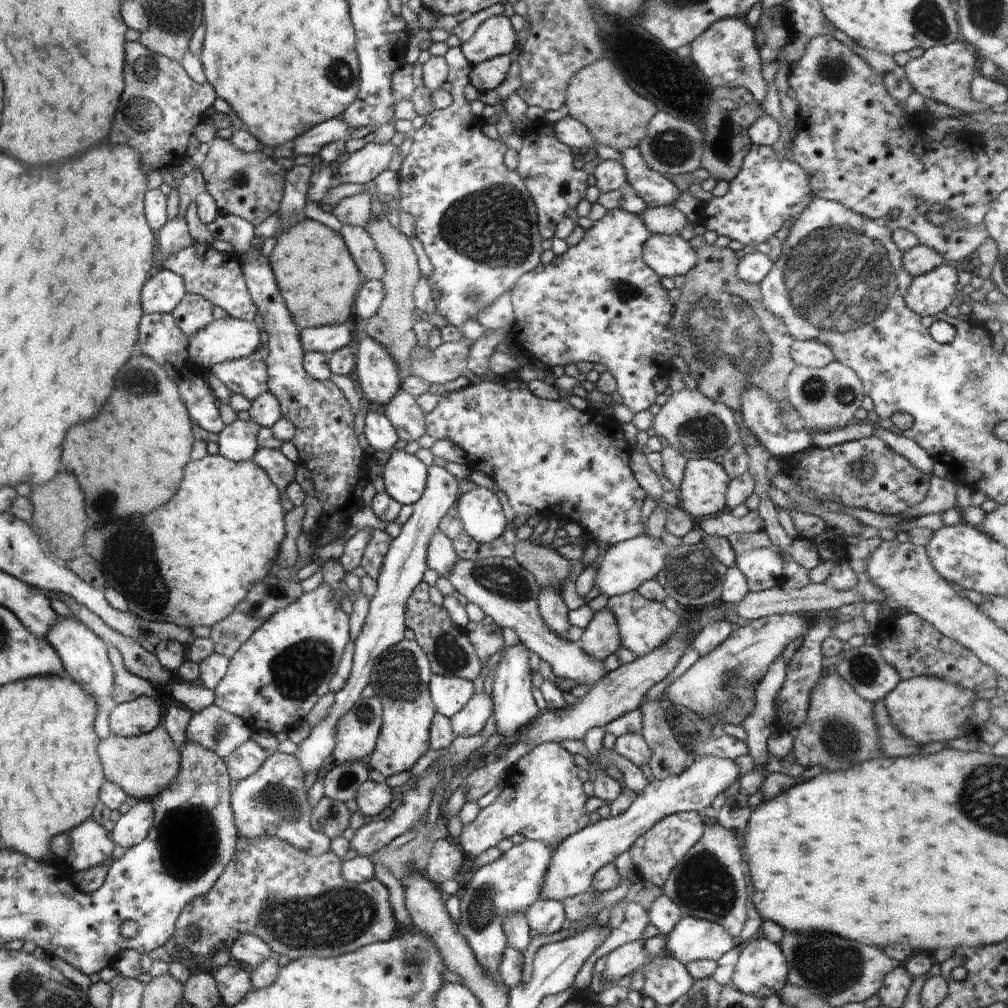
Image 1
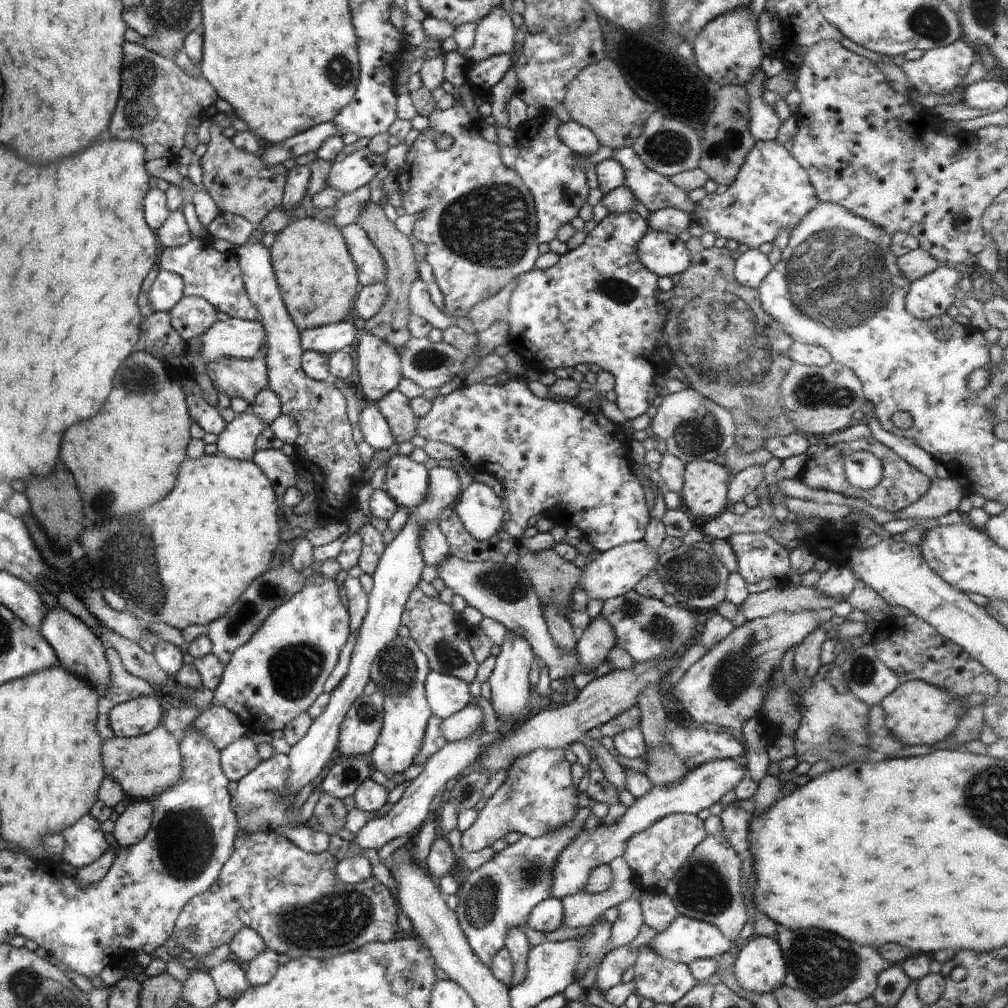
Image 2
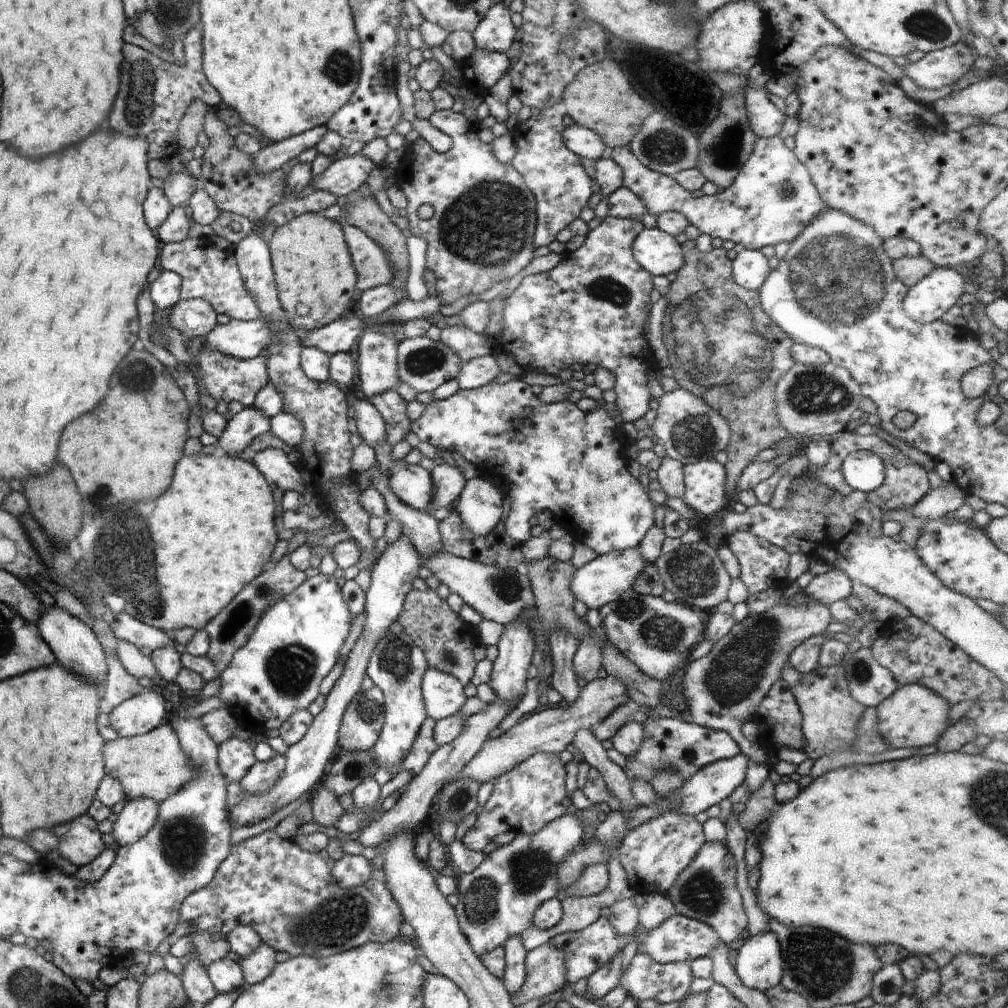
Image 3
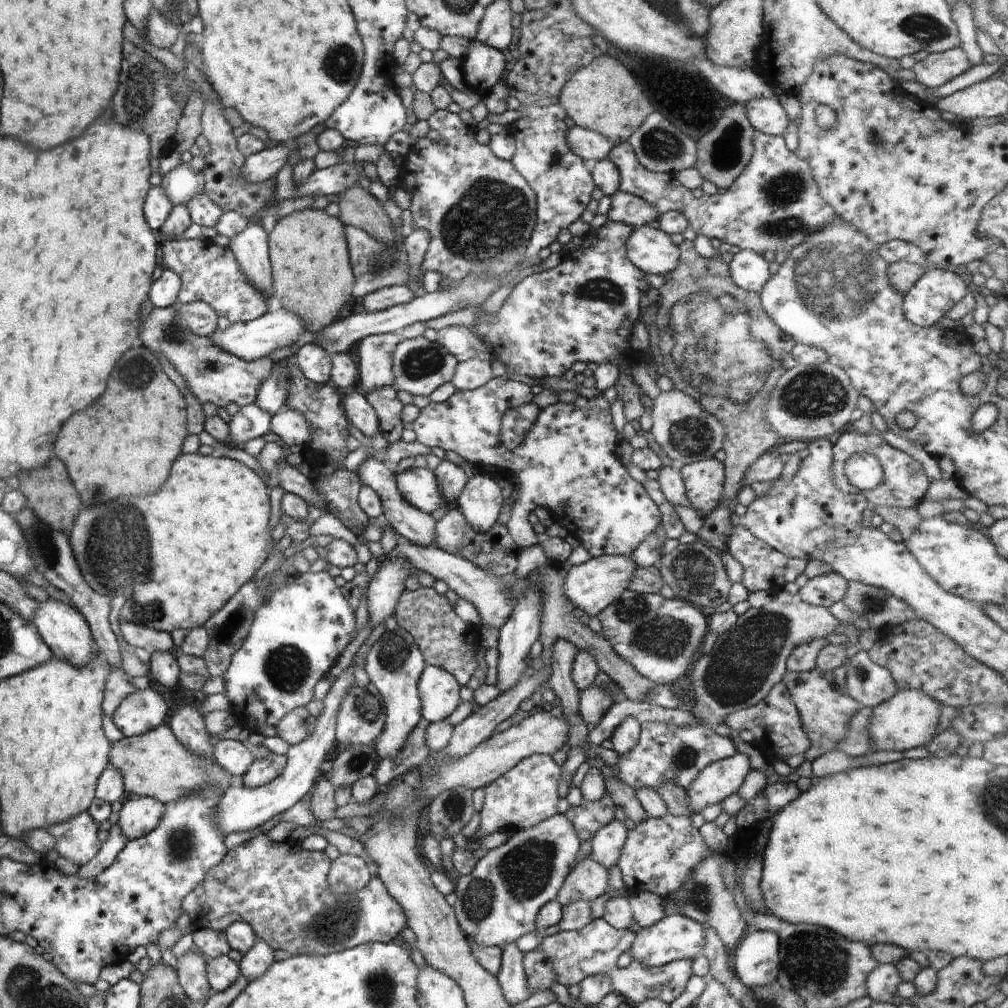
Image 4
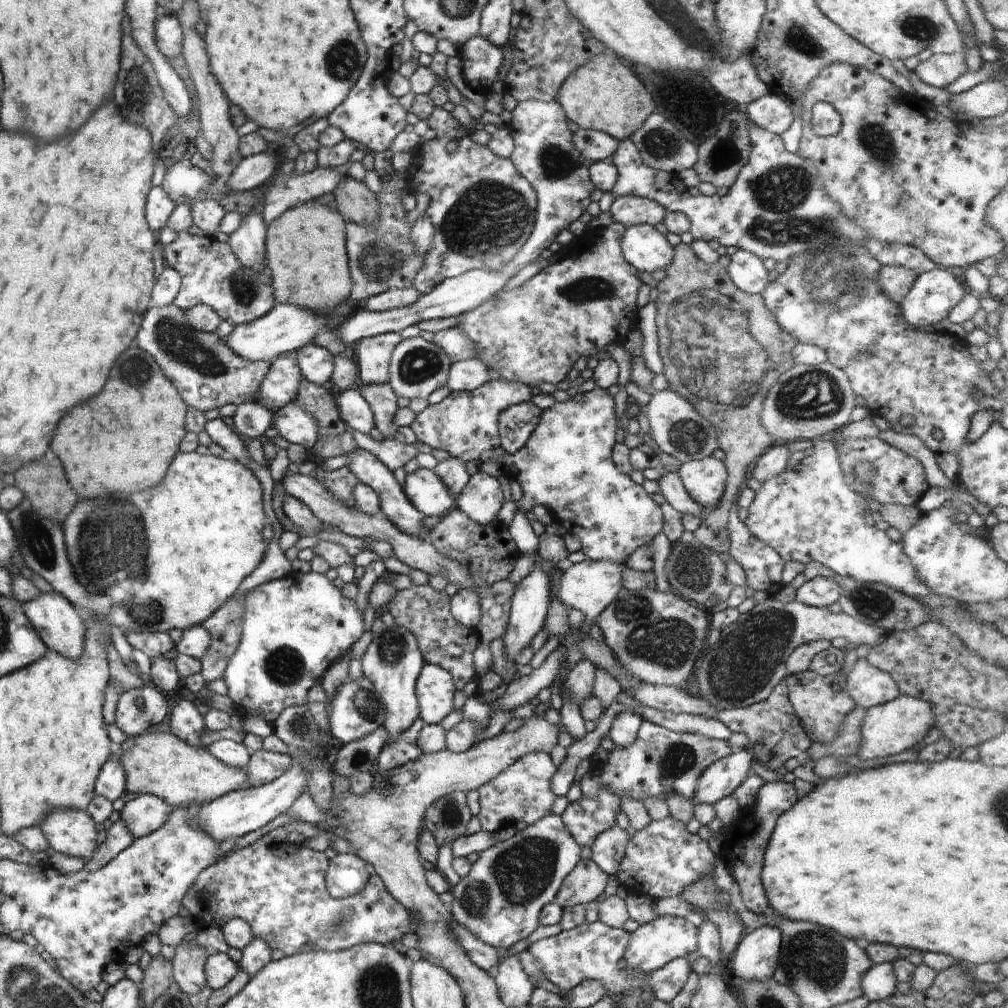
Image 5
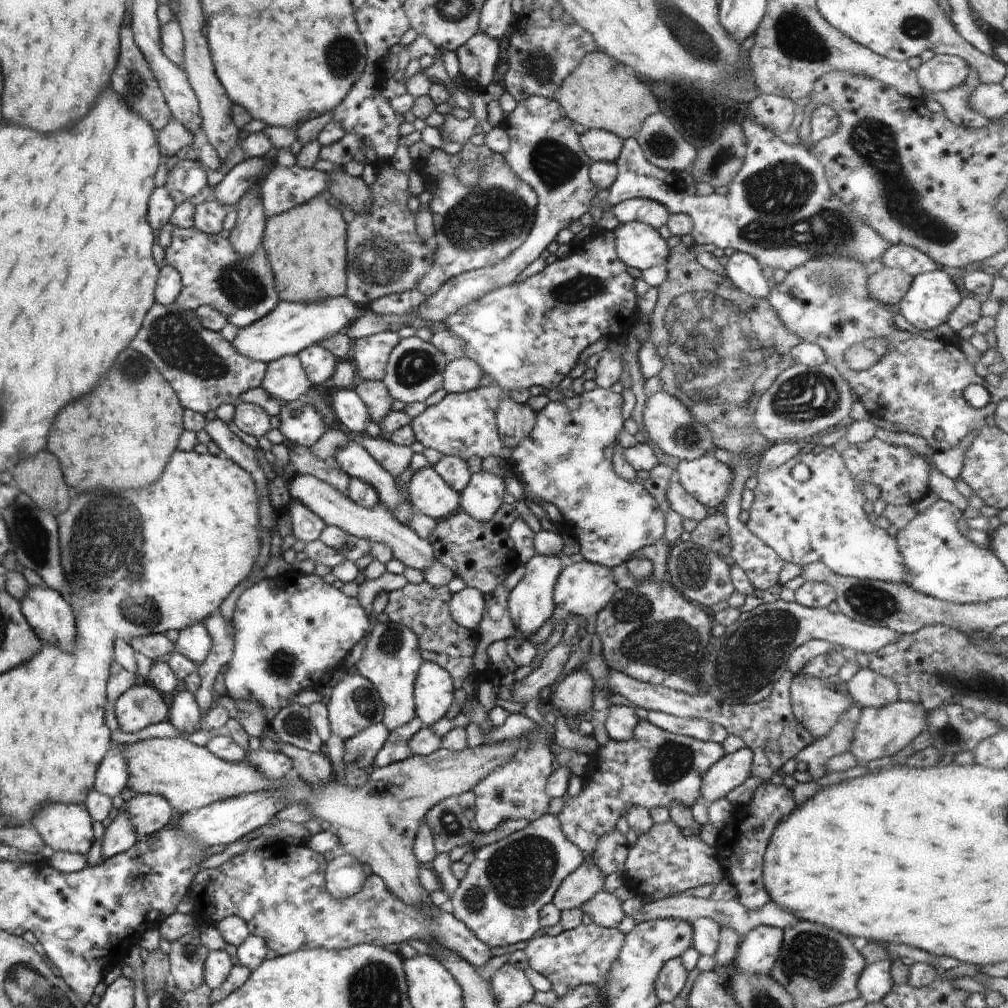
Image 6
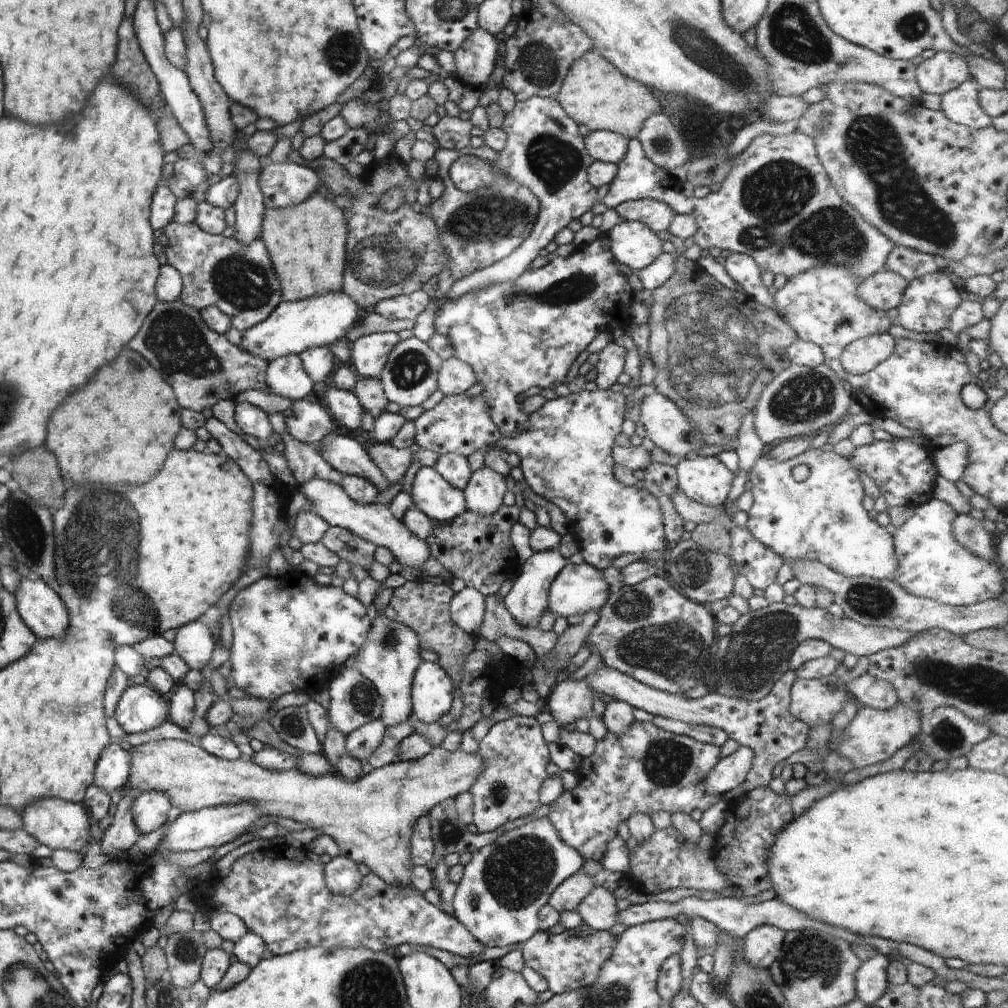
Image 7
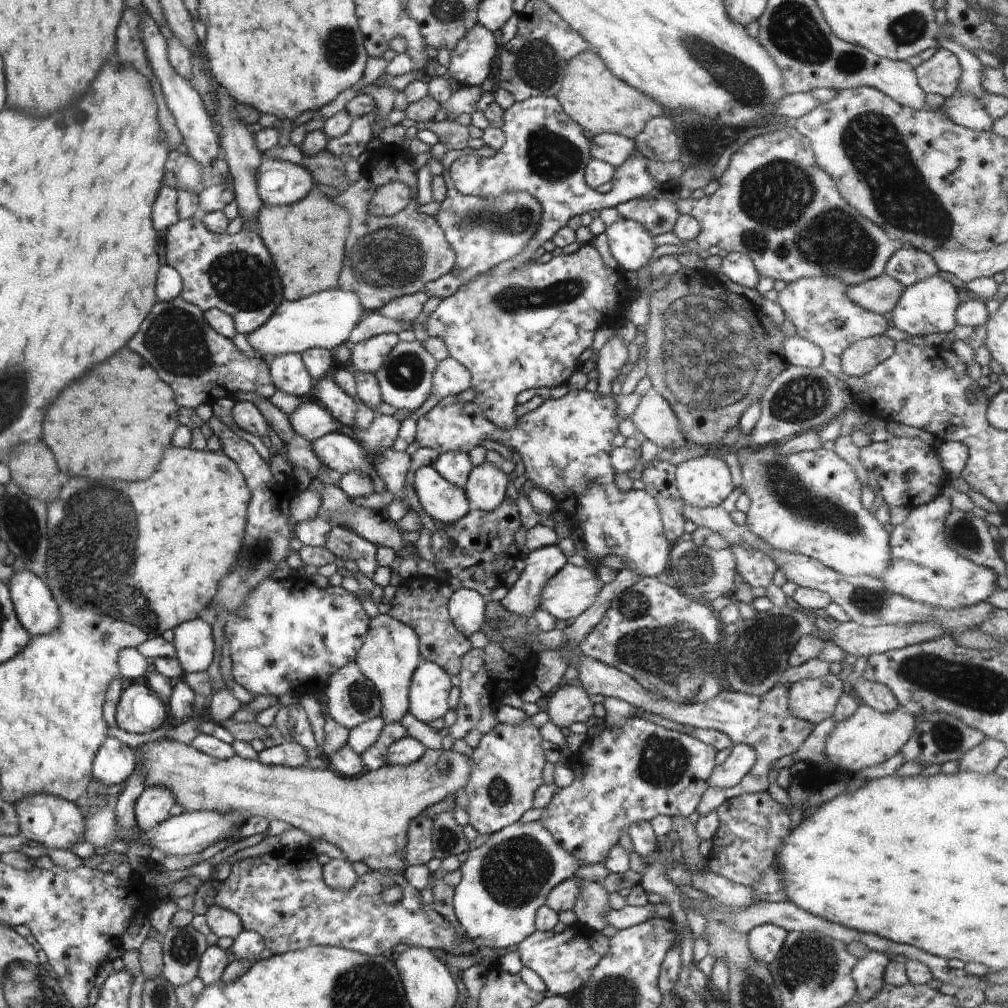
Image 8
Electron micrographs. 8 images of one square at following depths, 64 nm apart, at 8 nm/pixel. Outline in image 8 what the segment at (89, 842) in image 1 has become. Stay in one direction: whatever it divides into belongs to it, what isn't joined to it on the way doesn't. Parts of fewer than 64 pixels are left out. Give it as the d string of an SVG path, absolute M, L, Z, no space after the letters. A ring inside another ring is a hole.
M38 793L17 801L13 808L18 818L19 833L26 842L32 840L44 847L61 850L68 849L75 843L84 842L85 818L72 801L52 794Z

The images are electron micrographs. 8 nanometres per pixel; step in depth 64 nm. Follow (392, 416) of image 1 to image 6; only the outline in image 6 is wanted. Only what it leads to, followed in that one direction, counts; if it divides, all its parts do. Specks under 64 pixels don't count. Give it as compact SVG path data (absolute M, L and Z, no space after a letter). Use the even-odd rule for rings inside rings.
M359 379L354 389L364 402L369 418L373 422L379 424L382 418L392 411L391 405L394 400L390 399L382 381Z

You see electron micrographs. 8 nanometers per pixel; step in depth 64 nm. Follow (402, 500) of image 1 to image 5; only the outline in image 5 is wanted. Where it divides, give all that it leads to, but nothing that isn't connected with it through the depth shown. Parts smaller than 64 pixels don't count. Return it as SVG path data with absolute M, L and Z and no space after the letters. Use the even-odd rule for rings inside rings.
M420 467L406 476L404 492L415 510L425 516L443 517L456 508L457 498L442 483L434 470Z

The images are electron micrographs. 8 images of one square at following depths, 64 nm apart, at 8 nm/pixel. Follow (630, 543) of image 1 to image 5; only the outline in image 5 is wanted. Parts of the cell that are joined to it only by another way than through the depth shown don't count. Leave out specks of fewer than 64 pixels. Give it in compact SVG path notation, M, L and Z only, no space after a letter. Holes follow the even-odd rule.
M585 560L580 564L570 566L562 572L557 589L557 600L561 601L570 609L579 610L585 617L585 627L592 627L597 624L598 616L614 601L618 592L623 588L622 570L626 564L616 565L609 561Z

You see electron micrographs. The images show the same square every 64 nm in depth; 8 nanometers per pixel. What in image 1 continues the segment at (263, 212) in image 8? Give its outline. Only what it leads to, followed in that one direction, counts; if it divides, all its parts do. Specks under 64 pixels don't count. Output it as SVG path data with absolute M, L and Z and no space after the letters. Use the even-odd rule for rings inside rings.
M306 218L274 238L270 268L294 324L301 330L350 323L362 278L342 235Z

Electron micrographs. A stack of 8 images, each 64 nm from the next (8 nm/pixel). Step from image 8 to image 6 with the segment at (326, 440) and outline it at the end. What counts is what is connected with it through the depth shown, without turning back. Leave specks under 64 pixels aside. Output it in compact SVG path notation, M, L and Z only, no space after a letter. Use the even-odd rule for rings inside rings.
M351 438L332 459L338 464L337 468L344 470L350 477L370 484L377 491L379 499L382 500L380 502L401 524L407 526L414 508L408 500L403 500L393 477L369 456L361 444Z

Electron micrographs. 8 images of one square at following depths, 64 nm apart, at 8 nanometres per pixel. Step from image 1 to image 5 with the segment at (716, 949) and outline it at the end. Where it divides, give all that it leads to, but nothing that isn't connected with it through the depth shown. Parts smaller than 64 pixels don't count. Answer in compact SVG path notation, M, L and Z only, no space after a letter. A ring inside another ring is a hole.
M676 916L656 917L652 922L638 926L630 934L630 942L624 951L623 958L627 968L633 972L652 974L654 970L662 968L666 963L678 957L696 954L698 950L698 928L690 921Z

